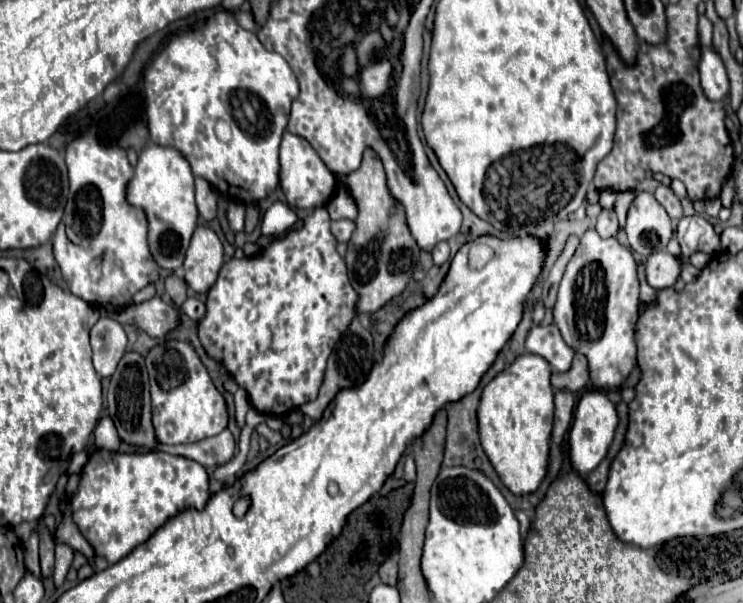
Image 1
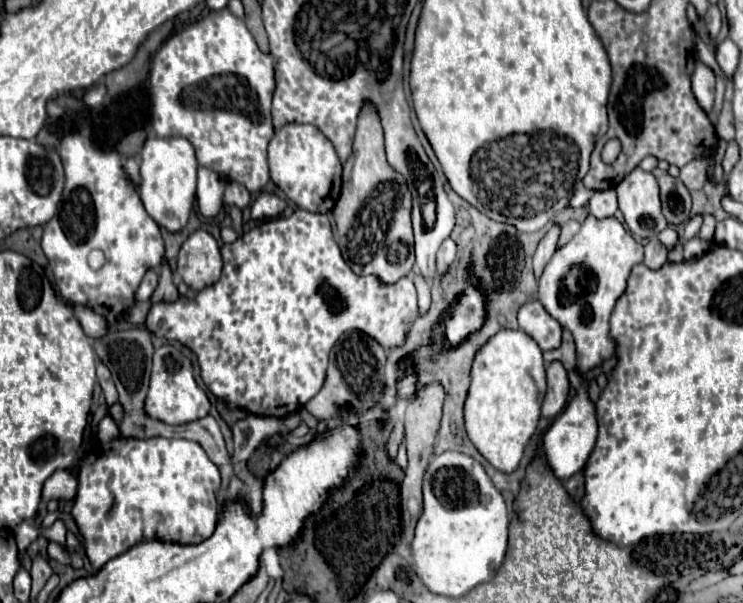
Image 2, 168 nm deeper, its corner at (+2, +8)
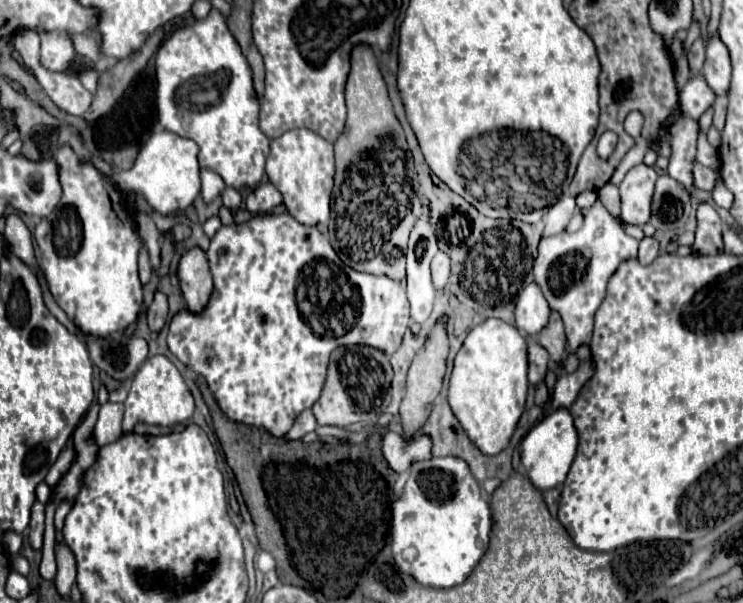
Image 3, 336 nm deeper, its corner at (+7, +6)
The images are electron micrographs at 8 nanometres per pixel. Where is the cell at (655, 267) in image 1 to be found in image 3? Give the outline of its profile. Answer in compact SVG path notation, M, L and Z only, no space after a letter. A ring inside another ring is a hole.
M645 237L641 243L639 243L639 263L641 265L651 265L655 261L659 253L659 243L653 239L653 237Z

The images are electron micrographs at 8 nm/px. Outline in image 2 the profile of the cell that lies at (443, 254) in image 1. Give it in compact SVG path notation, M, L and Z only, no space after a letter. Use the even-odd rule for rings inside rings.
M446 239L442 243L442 247L440 247L440 251L438 251L438 261L436 261L440 275L448 271L450 263L454 261L454 257L456 257L456 243L452 239Z

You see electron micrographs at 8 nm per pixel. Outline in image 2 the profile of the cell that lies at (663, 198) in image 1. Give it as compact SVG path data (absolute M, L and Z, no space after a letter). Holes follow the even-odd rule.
M662 175L660 183L660 199L662 199L662 213L670 225L680 225L690 219L692 199L686 185L672 175Z

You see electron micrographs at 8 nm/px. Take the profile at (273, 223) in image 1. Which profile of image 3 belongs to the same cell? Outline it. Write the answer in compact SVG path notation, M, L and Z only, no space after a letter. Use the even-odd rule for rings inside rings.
M263 183L251 191L251 195L245 201L245 207L255 215L263 215L263 213L271 213L281 203L283 203L283 195L271 183Z

